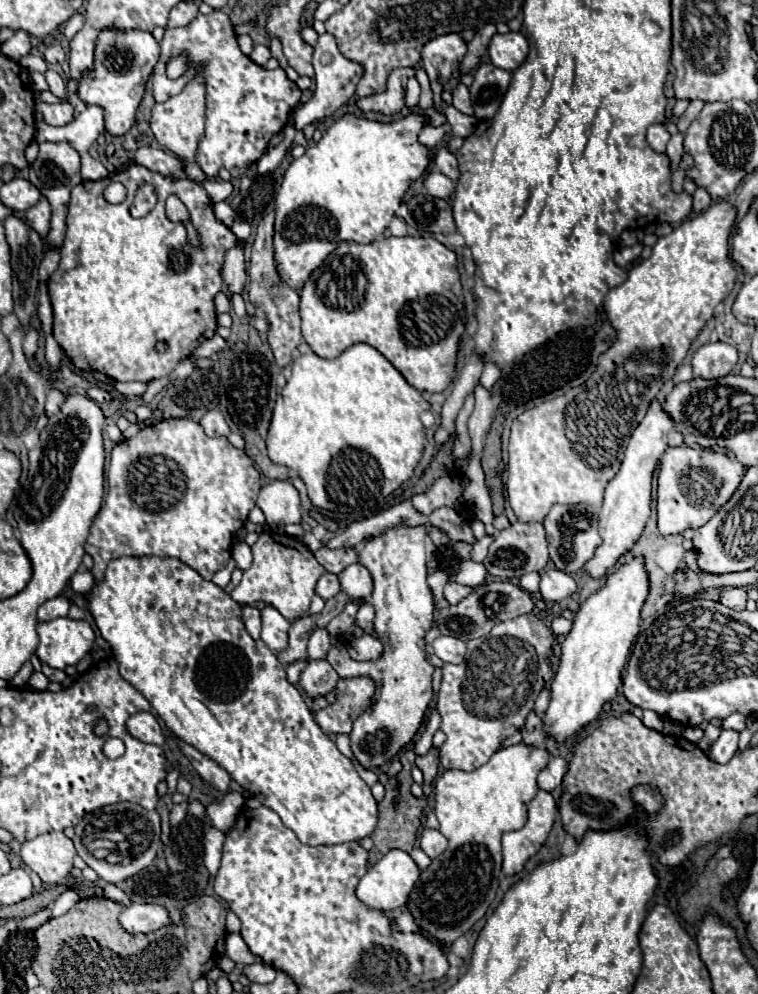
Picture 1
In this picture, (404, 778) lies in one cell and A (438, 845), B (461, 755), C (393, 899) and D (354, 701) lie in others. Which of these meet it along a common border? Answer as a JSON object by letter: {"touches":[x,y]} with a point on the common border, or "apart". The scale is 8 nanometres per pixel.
{"A":{"touches":[418,835]},"B":"apart","C":{"touches":[388,851]},"D":"apart"}

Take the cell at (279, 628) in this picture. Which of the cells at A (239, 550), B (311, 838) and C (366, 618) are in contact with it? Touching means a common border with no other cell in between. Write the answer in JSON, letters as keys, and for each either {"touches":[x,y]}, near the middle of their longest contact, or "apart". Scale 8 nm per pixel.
{"A":"apart","B":{"touches":[266,645]},"C":"apart"}

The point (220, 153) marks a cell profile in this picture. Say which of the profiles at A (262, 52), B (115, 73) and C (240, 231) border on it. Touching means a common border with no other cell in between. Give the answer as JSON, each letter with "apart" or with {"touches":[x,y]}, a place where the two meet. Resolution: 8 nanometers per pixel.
{"A":{"touches":[255,62]},"B":{"touches":[157,60]},"C":"apart"}

